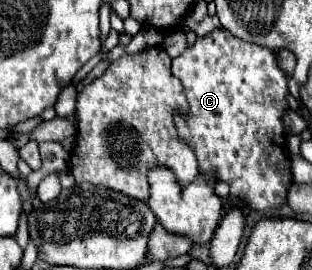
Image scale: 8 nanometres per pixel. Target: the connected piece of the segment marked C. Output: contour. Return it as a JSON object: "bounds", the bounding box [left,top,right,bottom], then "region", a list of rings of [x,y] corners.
{"bounds":[173,29,291,211],"region":[[[215,29],[211,35],[207,37],[199,37],[197,43],[189,49],[185,49],[185,53],[181,53],[179,57],[173,59],[173,75],[183,83],[185,87],[185,95],[189,99],[189,117],[179,117],[175,119],[177,123],[177,129],[179,129],[179,135],[189,141],[197,153],[197,159],[199,159],[199,171],[211,171],[215,169],[219,179],[229,183],[231,185],[231,199],[239,199],[243,203],[247,203],[251,209],[257,209],[257,211],[267,211],[267,209],[273,209],[273,207],[279,207],[285,197],[287,197],[287,183],[291,183],[291,171],[289,171],[289,159],[285,155],[285,147],[281,143],[285,143],[285,129],[283,129],[283,115],[285,111],[289,109],[287,107],[287,101],[285,101],[285,95],[287,95],[287,79],[285,79],[285,73],[279,69],[277,65],[277,57],[273,51],[269,51],[267,47],[257,47],[253,43],[245,43],[243,39],[237,39],[233,37],[227,29]]]}

